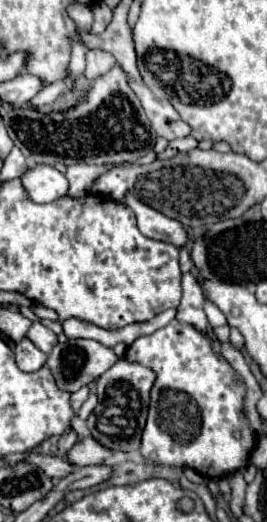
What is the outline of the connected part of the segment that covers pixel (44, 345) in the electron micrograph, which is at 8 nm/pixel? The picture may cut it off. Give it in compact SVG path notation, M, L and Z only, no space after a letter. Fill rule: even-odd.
M37 321L37 323L31 325L27 337L29 337L41 351L45 351L45 353L49 353L49 351L57 345L57 335L55 335L49 327L45 327L41 321Z

